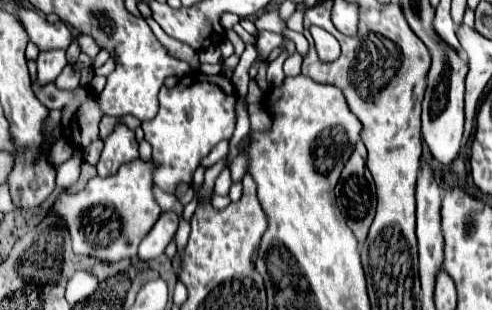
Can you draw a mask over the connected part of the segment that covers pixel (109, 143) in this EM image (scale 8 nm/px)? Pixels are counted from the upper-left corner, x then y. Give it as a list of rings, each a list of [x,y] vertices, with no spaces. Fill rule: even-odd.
[[[118,122],[114,132],[104,140],[104,150],[98,162],[98,176],[106,178],[118,172],[118,168],[130,160],[138,158],[138,142],[134,136],[134,130],[130,130],[126,124]]]

